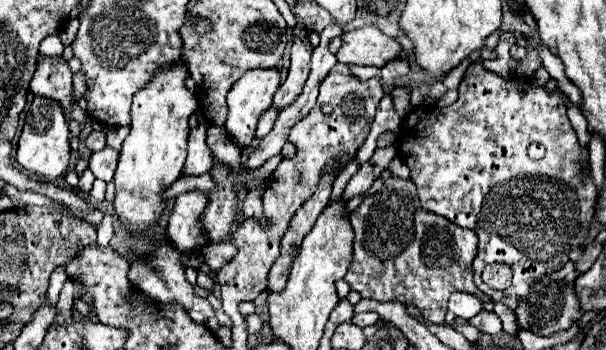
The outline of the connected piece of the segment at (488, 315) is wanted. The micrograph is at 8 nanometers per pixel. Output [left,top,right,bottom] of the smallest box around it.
[469,310,503,334]

